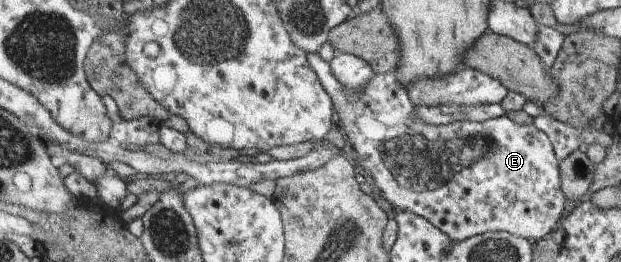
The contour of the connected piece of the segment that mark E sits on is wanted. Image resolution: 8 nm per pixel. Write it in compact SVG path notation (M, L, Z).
M317 52L308 54L309 65L313 67L313 71L320 76L321 82L324 84L325 89L329 91L329 94L335 101L335 108L340 115L340 127L345 137L354 148L356 155L359 157L360 165L362 168L373 177L374 183L378 186L383 196L390 202L395 211L411 211L416 215L425 217L428 221L431 221L433 225L439 227L441 231L447 233L451 237L452 241L461 242L470 239L471 237L482 235L487 232L499 232L505 231L513 233L518 237L529 239L533 242L537 242L545 237L550 236L555 225L562 222L561 215L563 215L563 209L565 209L565 200L567 197L562 189L560 160L557 158L552 140L545 134L545 131L541 131L539 127L534 124L521 125L511 121L509 117L499 117L498 119L489 119L483 122L469 122L468 120L454 122L451 124L444 124L441 126L429 125L421 121L421 117L417 117L417 111L415 111L416 105L412 103L410 96L408 95L408 89L405 89L395 72L391 71L385 74L376 74L374 79L369 81L369 85L363 89L363 91L353 91L353 89L345 89L339 81L337 81L335 75L332 73L330 63L323 61Z

